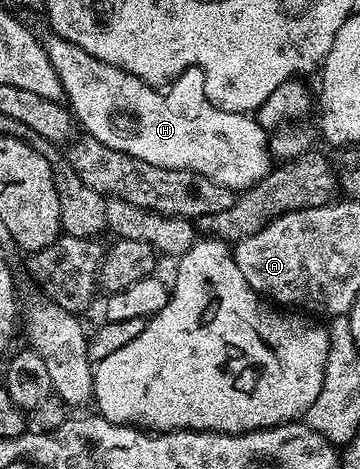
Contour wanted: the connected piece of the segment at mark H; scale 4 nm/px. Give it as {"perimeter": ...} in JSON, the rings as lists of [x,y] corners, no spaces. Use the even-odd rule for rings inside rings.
{"perimeter":[[[45,35],[42,43],[50,58],[50,66],[54,66],[64,87],[67,107],[78,121],[79,127],[81,124],[83,131],[98,142],[114,150],[122,150],[122,154],[130,154],[142,162],[150,162],[150,166],[162,166],[166,170],[190,170],[194,174],[210,178],[210,182],[218,182],[233,190],[250,188],[268,175],[269,133],[255,115],[222,110],[217,104],[211,104],[204,95],[201,69],[185,68],[161,90],[147,84],[142,78],[131,76],[125,68],[116,68],[113,64],[86,54],[82,46],[74,46],[74,42],[66,42],[66,38],[61,36]]]}

